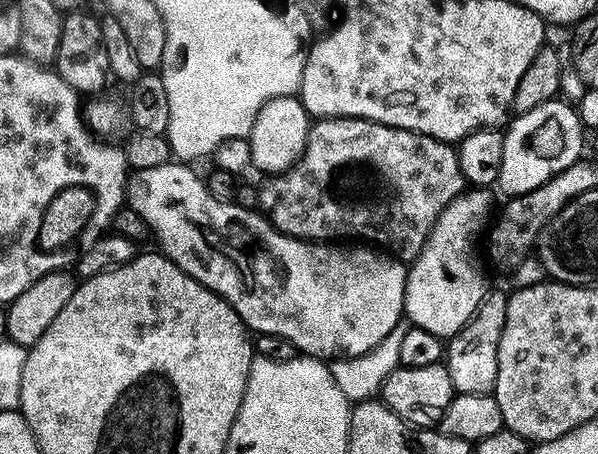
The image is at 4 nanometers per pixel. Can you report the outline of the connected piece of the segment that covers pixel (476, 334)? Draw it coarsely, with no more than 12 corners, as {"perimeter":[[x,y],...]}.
{"perimeter":[[489,291],[447,342],[459,395],[492,395],[509,294]]}

